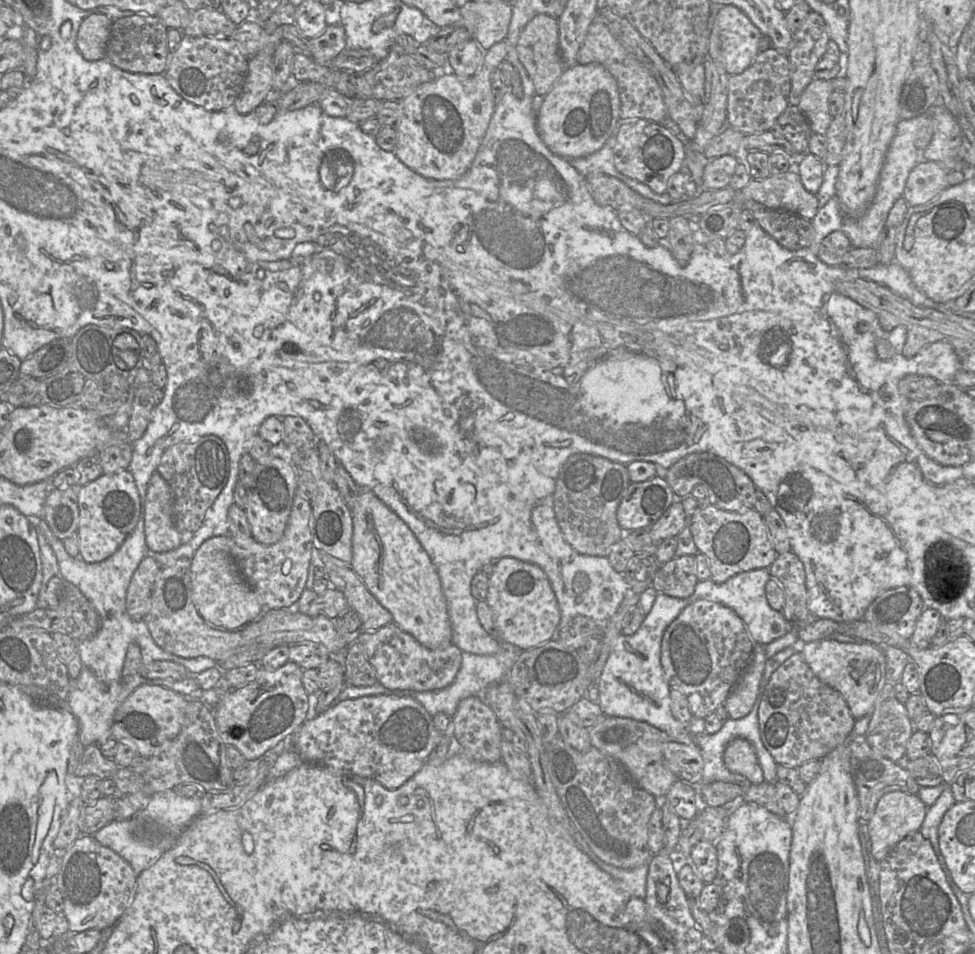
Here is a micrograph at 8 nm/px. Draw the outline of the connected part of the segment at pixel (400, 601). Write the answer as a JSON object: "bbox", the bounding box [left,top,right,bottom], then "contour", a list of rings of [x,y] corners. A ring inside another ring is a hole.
{"bbox":[351,489,452,649],"contour":[[[361,489],[351,513],[354,526],[351,566],[392,614],[393,623],[429,649],[451,643],[452,630],[440,577],[409,526],[368,489]]]}

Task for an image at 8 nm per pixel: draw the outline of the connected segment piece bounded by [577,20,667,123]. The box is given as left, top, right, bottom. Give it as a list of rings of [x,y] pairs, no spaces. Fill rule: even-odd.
[[[594,20],[590,24],[577,55],[577,63],[580,65],[601,64],[615,78],[620,100],[620,120],[646,119],[655,123],[661,123],[667,117],[662,91],[655,77],[615,39],[602,22]]]

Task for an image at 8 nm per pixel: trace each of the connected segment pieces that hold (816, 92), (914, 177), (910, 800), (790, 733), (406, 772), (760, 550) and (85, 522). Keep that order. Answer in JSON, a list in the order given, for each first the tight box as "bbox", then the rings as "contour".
[{"bbox":[797,78,833,136],"contour":[[[814,78],[798,98],[797,107],[806,117],[812,133],[825,136],[833,118],[828,108],[828,98],[833,90],[831,80]]]},{"bbox":[902,162,949,207],"contour":[[[935,162],[918,163],[907,178],[902,198],[909,207],[931,202],[949,187],[946,176],[947,171]]]},{"bbox":[867,791,927,861],"contour":[[[901,791],[884,794],[867,822],[872,856],[881,861],[903,838],[919,831],[926,812],[927,807],[917,794]]]},{"bbox":[758,650,855,768],"contour":[[[797,650],[771,675],[759,704],[758,721],[761,741],[774,761],[798,768],[847,743],[855,719],[841,694],[822,683]]]},{"bbox":[291,695,442,790],"contour":[[[376,695],[335,701],[325,712],[310,716],[291,738],[303,763],[374,779],[393,790],[422,770],[442,735],[435,728],[433,717],[418,701],[411,697]]]},{"bbox":[689,505,778,584],"contour":[[[708,505],[691,516],[689,527],[698,551],[709,560],[710,580],[716,584],[724,583],[742,572],[769,569],[778,555],[764,517],[754,508],[730,512]]]},{"bbox":[76,471,140,563],"contour":[[[130,471],[102,474],[76,488],[79,507],[79,557],[87,563],[101,562],[115,553],[134,530],[139,519],[140,498]]]}]

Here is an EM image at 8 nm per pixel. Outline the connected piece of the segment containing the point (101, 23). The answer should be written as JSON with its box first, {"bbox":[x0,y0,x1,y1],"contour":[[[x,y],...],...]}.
{"bbox":[76,13,113,61],"contour":[[[95,13],[83,20],[78,30],[76,45],[87,61],[106,58],[113,21],[106,15]]]}

